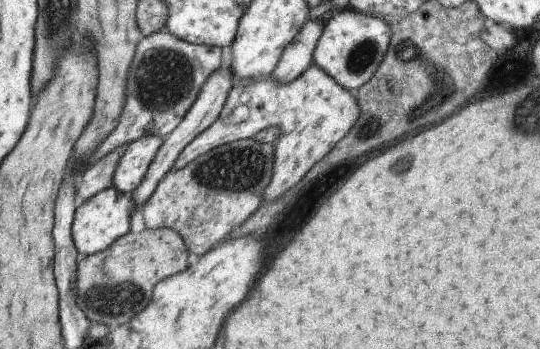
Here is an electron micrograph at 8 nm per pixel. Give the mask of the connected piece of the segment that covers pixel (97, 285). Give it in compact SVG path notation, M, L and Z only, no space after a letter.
M145 228L139 233L127 232L103 251L88 255L77 263L77 307L85 313L91 324L95 322L110 327L110 330L117 329L133 313L143 311L157 281L185 269L187 251L181 236L169 228Z

